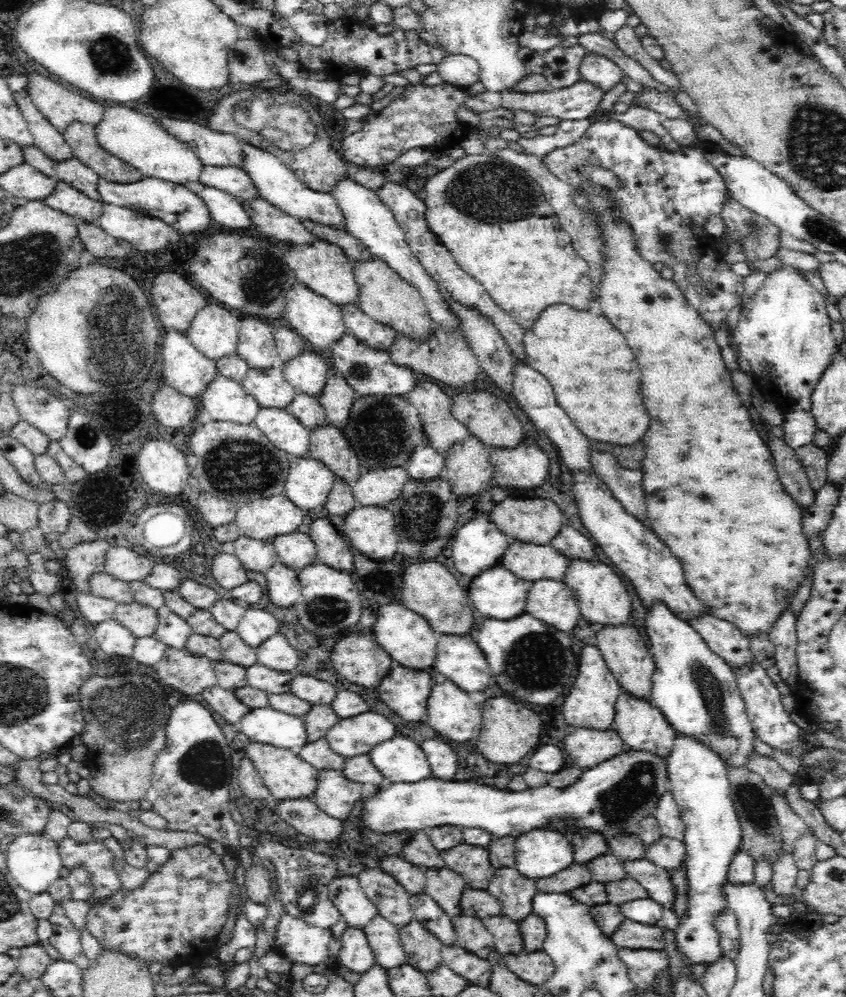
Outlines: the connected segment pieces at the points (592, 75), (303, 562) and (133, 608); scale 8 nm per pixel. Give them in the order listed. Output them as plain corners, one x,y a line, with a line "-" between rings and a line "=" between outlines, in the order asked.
587,53
580,66
580,75
580,81
602,85
602,89
607,91
621,82
623,71
612,60
=
284,533
274,537
272,541
280,563
296,570
298,574
309,565
318,563
316,543
309,533
=
136,601
117,604
113,618
127,628
136,639
154,637
156,632
157,609
138,604

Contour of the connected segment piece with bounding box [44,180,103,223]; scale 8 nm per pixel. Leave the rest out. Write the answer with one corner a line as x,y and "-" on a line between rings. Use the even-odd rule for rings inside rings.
63,180
57,182
52,194
44,199
50,208
79,218
83,222
96,223
103,210
103,203
88,198
83,192
66,184

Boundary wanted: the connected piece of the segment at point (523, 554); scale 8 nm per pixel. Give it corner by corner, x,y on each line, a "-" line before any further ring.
516,541
505,550
500,565
529,582
546,577
562,581
569,562
570,558
550,544
536,545
533,542

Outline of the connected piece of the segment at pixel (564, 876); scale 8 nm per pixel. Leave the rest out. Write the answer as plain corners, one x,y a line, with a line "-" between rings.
572,864
554,876
536,879
536,888
542,892
564,892
592,882
590,869
584,864

